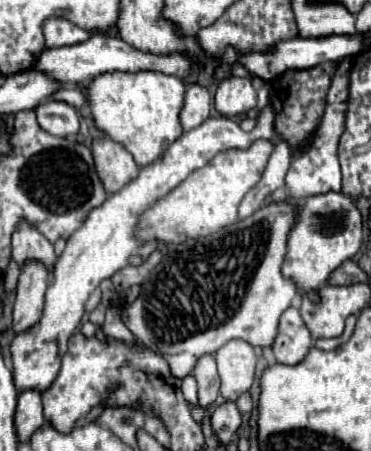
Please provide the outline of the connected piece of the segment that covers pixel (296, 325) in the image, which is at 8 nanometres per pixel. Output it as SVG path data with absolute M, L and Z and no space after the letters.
M288 308L280 316L278 334L272 342L276 360L280 364L298 364L308 354L310 348L312 348L312 338L300 318L300 312L296 308Z

